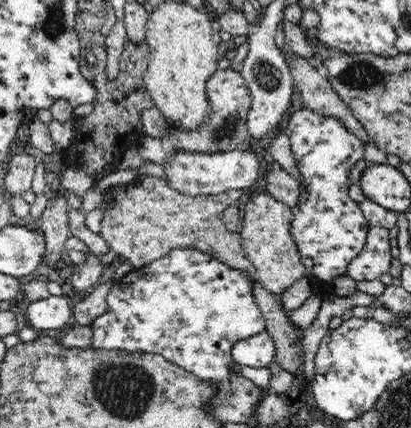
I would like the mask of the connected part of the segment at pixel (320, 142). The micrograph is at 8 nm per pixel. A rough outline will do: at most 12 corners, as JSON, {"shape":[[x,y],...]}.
{"shape":[[291,112],[305,178],[291,233],[318,287],[362,253],[349,198],[364,143],[341,121]]}

